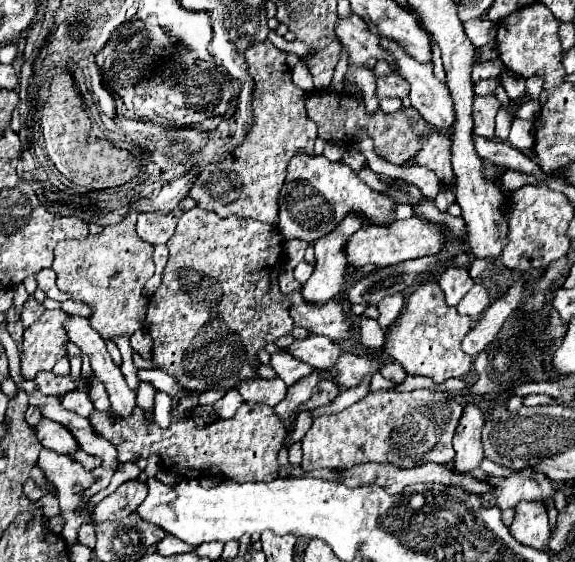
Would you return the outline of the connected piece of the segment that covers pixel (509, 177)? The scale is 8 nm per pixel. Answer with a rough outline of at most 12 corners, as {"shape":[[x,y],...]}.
{"shape":[[505,172],[501,190],[517,190],[525,184],[535,184],[525,174]]}

